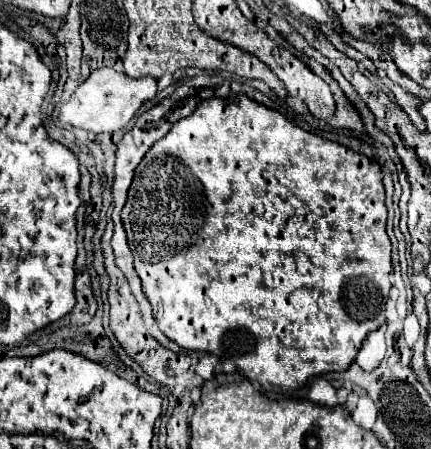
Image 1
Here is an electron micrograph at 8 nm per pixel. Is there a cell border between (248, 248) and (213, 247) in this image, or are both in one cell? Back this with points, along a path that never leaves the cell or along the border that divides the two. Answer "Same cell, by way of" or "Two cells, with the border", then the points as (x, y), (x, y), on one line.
Same cell, by way of (231, 242)

